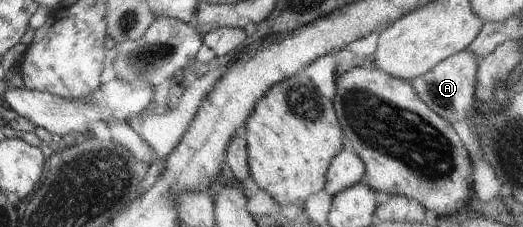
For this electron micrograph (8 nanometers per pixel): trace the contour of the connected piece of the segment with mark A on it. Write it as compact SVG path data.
M463 49L443 61L440 61L427 73L419 77L413 77L409 85L417 97L448 124L456 121L464 121L466 115L471 115L475 108L474 93L476 93L476 71L478 69L478 57L468 49Z

